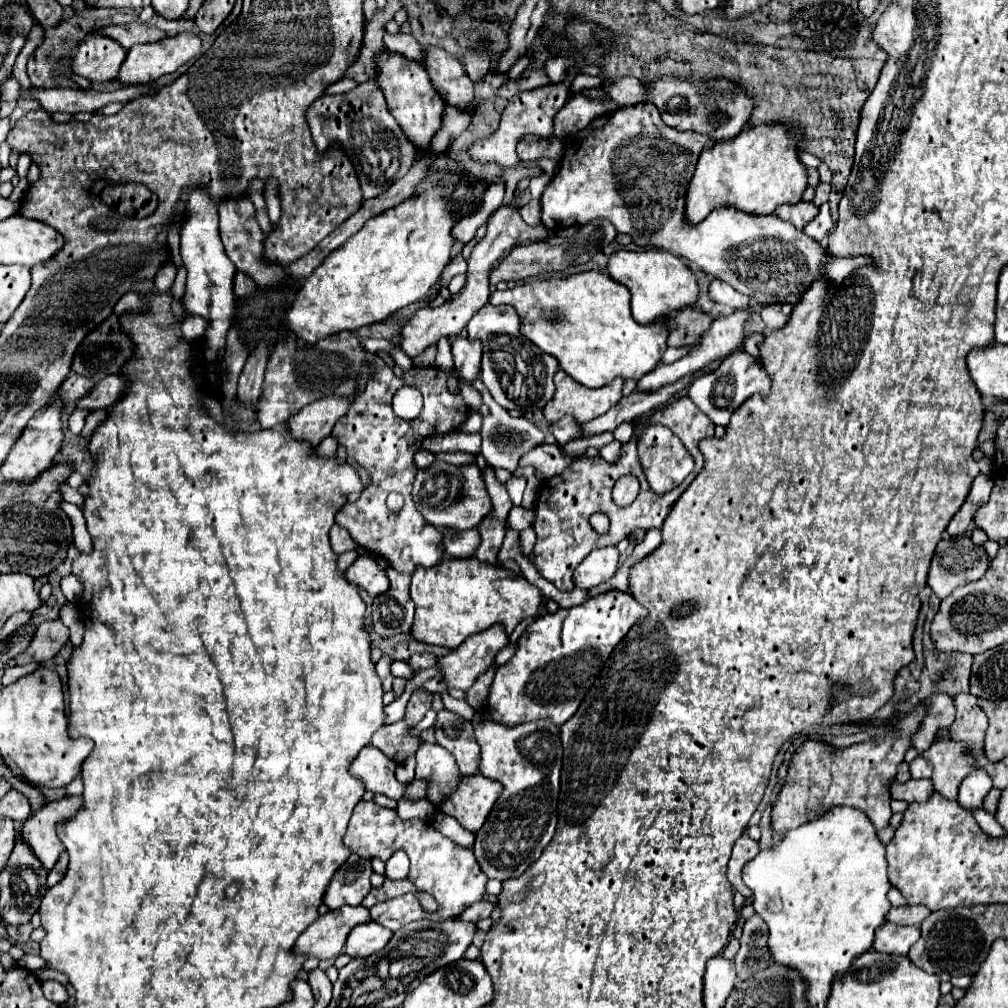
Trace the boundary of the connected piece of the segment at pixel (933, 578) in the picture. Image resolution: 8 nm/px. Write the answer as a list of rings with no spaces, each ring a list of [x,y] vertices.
[[[958,535],[958,537],[944,537],[938,547],[936,553],[932,557],[932,565],[930,565],[930,573],[928,573],[928,585],[930,589],[940,597],[948,597],[956,587],[964,585],[964,583],[972,583],[976,579],[980,579],[990,567],[990,557],[986,555],[982,545],[972,543],[972,539],[968,535]]]

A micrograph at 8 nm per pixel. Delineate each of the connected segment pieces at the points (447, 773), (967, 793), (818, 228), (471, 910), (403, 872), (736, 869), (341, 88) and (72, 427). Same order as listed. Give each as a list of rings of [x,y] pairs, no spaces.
[[[422,743],[416,751],[416,779],[426,779],[430,783],[428,787],[428,801],[438,807],[440,801],[452,793],[460,781],[460,771],[456,767],[456,761],[452,755],[448,755],[448,751],[444,751],[444,747],[434,745],[434,743]]]
[[[972,767],[972,771],[964,777],[964,781],[960,783],[960,793],[958,793],[958,803],[964,809],[974,809],[982,805],[982,799],[986,797],[986,793],[992,789],[992,779],[988,777],[988,773],[982,767]]]
[[[822,203],[820,205],[820,213],[816,215],[816,219],[812,219],[812,223],[808,223],[808,227],[804,227],[804,233],[810,235],[816,241],[822,241],[832,227],[834,227],[834,221],[830,217],[828,203]]]
[[[478,901],[478,903],[470,905],[458,919],[464,919],[464,921],[468,921],[468,923],[476,923],[476,921],[480,921],[480,919],[490,917],[492,909],[494,909],[494,903],[490,903],[490,901]]]
[[[396,851],[388,861],[386,861],[386,879],[406,879],[408,875],[408,857],[404,851]]]
[[[746,833],[734,843],[734,851],[732,851],[732,857],[730,857],[730,863],[728,863],[728,879],[732,883],[732,887],[736,891],[740,891],[746,899],[752,897],[752,891],[748,891],[748,887],[742,883],[740,875],[742,875],[742,867],[746,861],[754,859],[754,855],[760,851],[758,847],[758,841],[750,839]]]
[[[344,77],[340,81],[329,85],[325,91],[325,94],[334,95],[346,93],[356,87],[356,85],[358,84],[352,78]]]
[[[76,409],[68,418],[69,430],[75,434],[79,435],[83,429],[86,416],[91,411],[88,409]]]

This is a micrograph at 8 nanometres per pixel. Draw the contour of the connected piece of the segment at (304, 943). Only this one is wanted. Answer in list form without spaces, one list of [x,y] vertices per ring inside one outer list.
[[[344,905],[340,909],[328,911],[318,917],[308,929],[298,937],[292,953],[304,957],[316,957],[318,961],[334,959],[344,951],[346,937],[354,925],[368,923],[370,911],[362,905]]]

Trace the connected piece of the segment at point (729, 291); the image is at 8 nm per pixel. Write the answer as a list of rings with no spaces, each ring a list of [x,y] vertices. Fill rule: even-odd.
[[[714,279],[710,283],[710,297],[716,303],[722,303],[722,305],[728,305],[728,307],[734,307],[734,309],[744,309],[750,301],[748,295],[734,291],[734,287],[724,283],[722,279]]]

